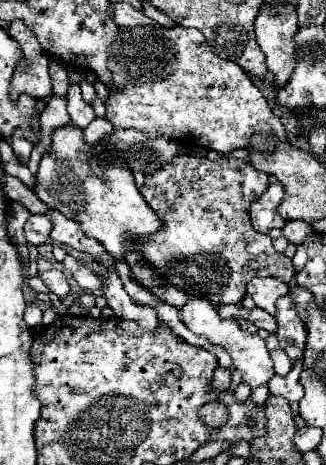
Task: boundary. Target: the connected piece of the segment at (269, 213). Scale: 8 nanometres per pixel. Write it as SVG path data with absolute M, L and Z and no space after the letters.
M274 183L268 187L268 191L256 201L250 209L250 221L252 227L260 233L268 233L274 227L284 227L286 221L278 213L278 205L284 201L284 187L282 183Z

